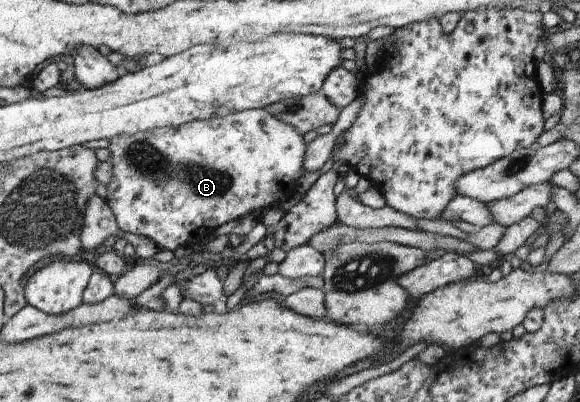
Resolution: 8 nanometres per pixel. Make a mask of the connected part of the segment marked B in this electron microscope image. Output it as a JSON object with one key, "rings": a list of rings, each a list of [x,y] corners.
{"rings":[[[255,108],[241,111],[239,113],[229,114],[225,117],[213,117],[213,119],[191,121],[179,127],[161,127],[153,131],[138,132],[133,135],[119,135],[110,140],[107,148],[111,152],[113,167],[113,181],[107,185],[106,203],[111,208],[120,232],[145,236],[155,242],[160,250],[174,251],[177,247],[191,245],[194,242],[201,241],[206,235],[212,234],[217,228],[231,221],[239,220],[246,215],[255,212],[271,209],[287,202],[295,191],[300,177],[305,172],[303,162],[307,144],[303,135],[297,131],[297,127],[283,123],[264,108]]]}

